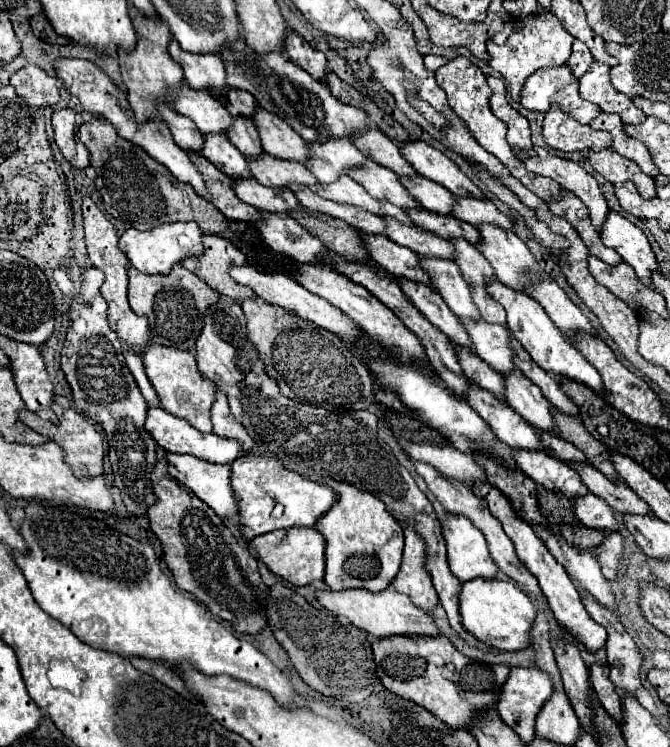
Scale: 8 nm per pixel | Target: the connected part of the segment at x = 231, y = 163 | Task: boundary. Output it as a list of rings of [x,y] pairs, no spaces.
[[[203,135],[203,157],[233,179],[251,177],[245,157],[225,135]]]

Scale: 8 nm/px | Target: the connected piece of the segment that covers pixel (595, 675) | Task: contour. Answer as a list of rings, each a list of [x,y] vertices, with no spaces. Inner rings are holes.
[[[593,663],[593,665],[589,667],[589,679],[591,679],[593,691],[597,693],[601,705],[605,707],[605,711],[607,711],[613,719],[621,721],[621,715],[623,715],[623,711],[621,711],[621,695],[617,693],[615,685],[613,685],[611,679],[609,679],[607,665]]]

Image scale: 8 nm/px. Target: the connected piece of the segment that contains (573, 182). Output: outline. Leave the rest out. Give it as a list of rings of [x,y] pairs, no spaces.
[[[535,147],[535,151],[537,151],[535,157],[527,157],[521,153],[517,153],[517,157],[523,159],[523,163],[529,171],[549,177],[549,179],[557,181],[563,189],[575,193],[587,205],[587,209],[591,213],[593,227],[601,231],[601,227],[609,215],[609,205],[607,205],[603,191],[599,189],[595,177],[589,175],[579,163],[555,157],[547,149]]]

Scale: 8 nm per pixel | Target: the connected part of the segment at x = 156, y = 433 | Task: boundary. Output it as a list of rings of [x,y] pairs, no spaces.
[[[149,407],[147,411],[147,421],[145,421],[145,431],[155,439],[155,443],[159,447],[163,447],[165,451],[171,451],[171,453],[189,453],[189,455],[195,455],[199,459],[205,459],[209,463],[223,463],[223,465],[229,465],[233,463],[239,453],[241,453],[241,445],[233,439],[223,439],[215,433],[201,433],[197,431],[195,427],[191,427],[185,419],[179,419],[171,413],[167,413],[165,409],[161,407]]]

